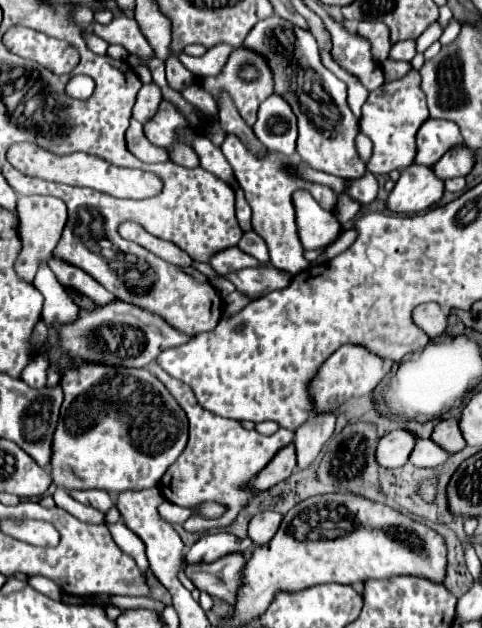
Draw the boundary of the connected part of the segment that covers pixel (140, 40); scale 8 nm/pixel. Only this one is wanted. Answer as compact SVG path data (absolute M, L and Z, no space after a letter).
M115 16L109 26L95 24L93 32L109 44L121 44L129 54L137 56L139 60L151 60L155 56L149 40L141 32L139 22L135 18Z

